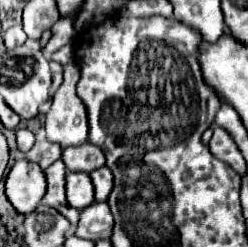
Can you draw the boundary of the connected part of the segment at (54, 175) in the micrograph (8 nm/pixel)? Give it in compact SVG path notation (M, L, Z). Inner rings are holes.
M63 160L53 162L49 168L45 168L45 176L47 176L47 192L43 196L43 204L53 206L55 210L59 210L75 228L77 220L79 220L79 210L71 208L65 200L65 164Z

